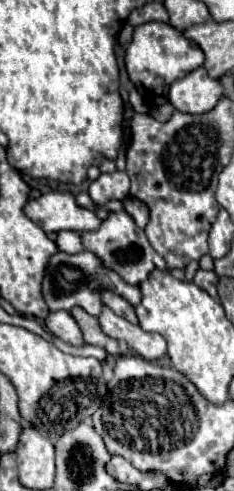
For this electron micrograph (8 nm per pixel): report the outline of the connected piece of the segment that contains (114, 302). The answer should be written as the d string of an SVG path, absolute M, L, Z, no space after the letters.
M105 290L105 292L101 292L101 300L103 300L105 306L109 306L115 314L127 318L131 324L137 324L137 322L139 322L137 316L135 316L135 306L131 306L125 298L121 298L121 296L117 296L117 294Z

